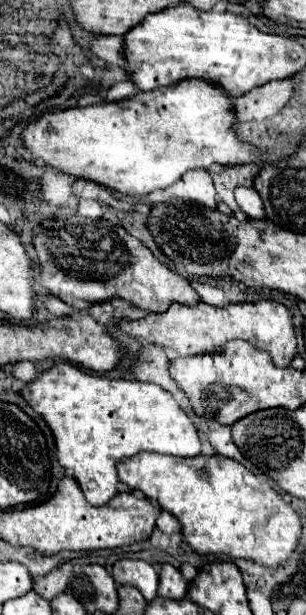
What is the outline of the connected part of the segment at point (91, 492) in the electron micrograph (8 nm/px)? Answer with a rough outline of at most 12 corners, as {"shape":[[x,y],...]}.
{"shape":[[59,363],[23,397],[91,505],[141,451],[197,457],[169,391]]}

